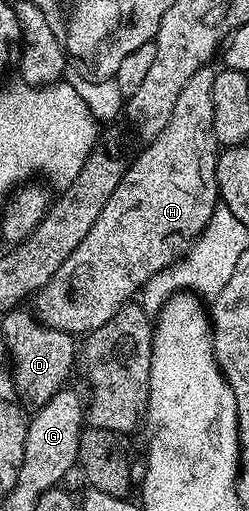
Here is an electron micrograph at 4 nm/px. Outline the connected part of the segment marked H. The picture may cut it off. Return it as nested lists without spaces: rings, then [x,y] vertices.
[[[210,64],[200,67],[196,76],[192,76],[192,80],[188,80],[188,84],[184,84],[180,96],[176,96],[176,108],[172,108],[172,116],[168,116],[168,124],[164,124],[164,128],[159,134],[143,145],[146,147],[135,156],[134,163],[131,161],[127,165],[125,176],[120,180],[120,184],[116,184],[116,192],[112,192],[112,196],[108,196],[108,204],[104,204],[100,216],[96,216],[96,224],[92,224],[92,228],[88,228],[88,236],[84,236],[84,240],[80,240],[76,252],[72,252],[72,256],[68,256],[68,260],[64,260],[64,264],[60,264],[56,276],[52,276],[52,280],[48,280],[48,284],[44,284],[44,288],[33,295],[32,313],[38,321],[43,322],[48,328],[56,328],[65,334],[85,336],[96,328],[100,328],[100,324],[108,324],[108,320],[112,320],[112,316],[116,316],[119,310],[131,301],[131,291],[134,286],[142,282],[147,274],[151,274],[160,266],[166,265],[166,262],[174,258],[176,254],[193,245],[204,232],[208,222],[212,220],[214,210],[220,205],[218,181],[216,180],[216,164],[218,163],[220,147],[212,128],[212,84],[216,70],[215,67],[212,67],[213,65]]]

